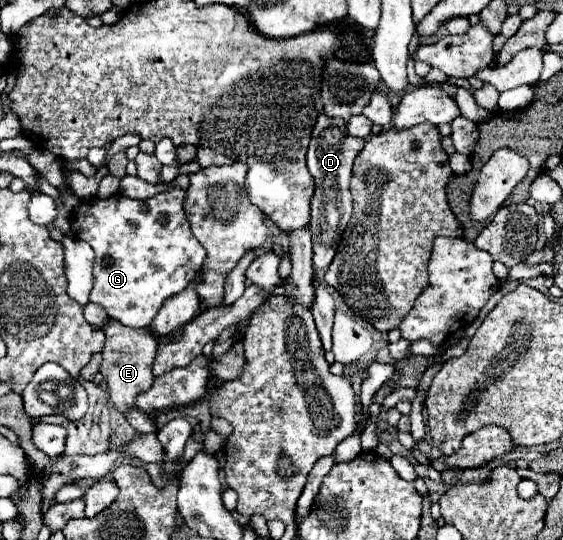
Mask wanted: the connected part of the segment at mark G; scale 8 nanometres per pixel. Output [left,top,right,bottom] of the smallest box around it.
[71,187,207,329]

